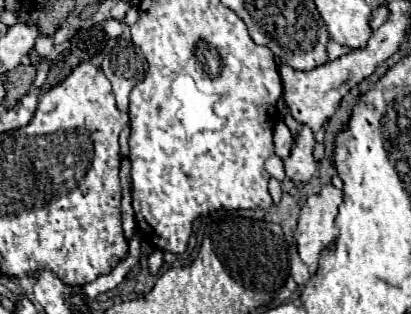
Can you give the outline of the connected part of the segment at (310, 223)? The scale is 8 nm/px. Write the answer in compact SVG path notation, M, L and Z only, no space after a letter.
M326 184L318 194L312 194L298 214L298 224L294 230L294 240L302 262L308 266L310 274L318 270L318 260L324 248L332 246L338 230L334 218L338 206L342 204L342 192Z

